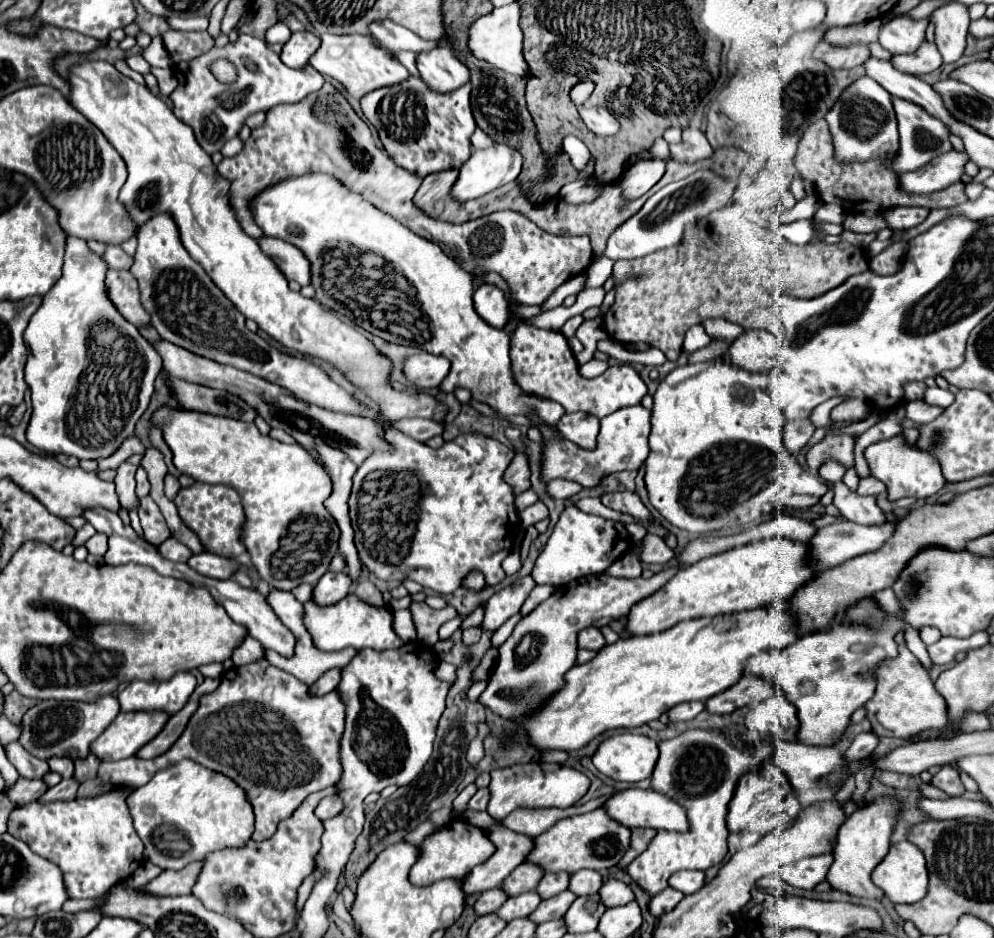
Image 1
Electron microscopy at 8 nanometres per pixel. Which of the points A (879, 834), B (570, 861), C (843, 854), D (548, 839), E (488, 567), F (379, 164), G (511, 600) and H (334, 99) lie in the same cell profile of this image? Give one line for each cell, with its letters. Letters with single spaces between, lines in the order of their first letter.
A C
B D
E
F H
G

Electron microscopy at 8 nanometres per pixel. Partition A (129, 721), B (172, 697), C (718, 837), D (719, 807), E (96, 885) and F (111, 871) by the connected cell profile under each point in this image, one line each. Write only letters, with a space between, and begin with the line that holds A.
A
B
C D
E F

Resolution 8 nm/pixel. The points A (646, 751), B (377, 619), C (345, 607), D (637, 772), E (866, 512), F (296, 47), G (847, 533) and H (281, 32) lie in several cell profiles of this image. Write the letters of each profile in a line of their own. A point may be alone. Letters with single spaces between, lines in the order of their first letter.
A D
B C
E
F
G
H

